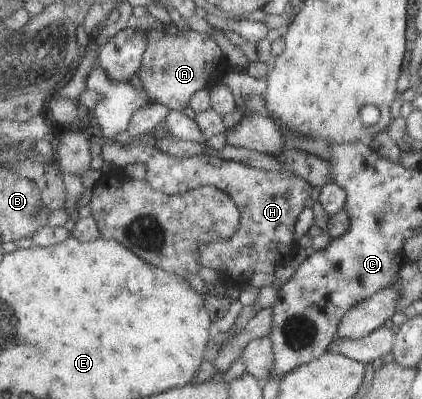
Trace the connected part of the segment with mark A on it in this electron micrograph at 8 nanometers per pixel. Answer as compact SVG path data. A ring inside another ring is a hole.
M159 25L148 30L149 48L146 52L140 78L150 98L167 105L170 109L182 111L189 106L195 94L211 90L223 82L226 74L233 70L231 58L211 35L189 30L178 35L167 34Z

